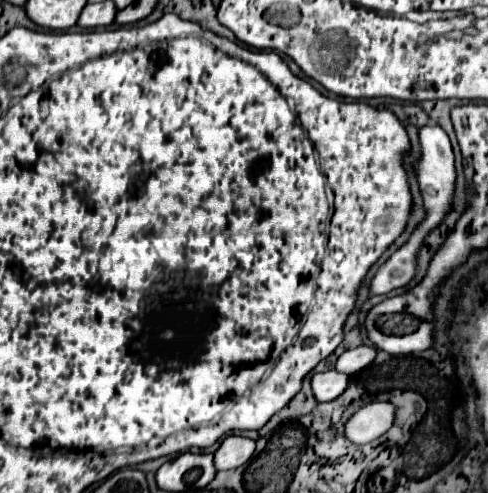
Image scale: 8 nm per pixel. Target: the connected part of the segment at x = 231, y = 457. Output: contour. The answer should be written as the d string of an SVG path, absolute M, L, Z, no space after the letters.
M228 435L214 453L214 467L216 471L236 469L242 463L246 463L252 453L254 453L252 439L240 437L240 435Z

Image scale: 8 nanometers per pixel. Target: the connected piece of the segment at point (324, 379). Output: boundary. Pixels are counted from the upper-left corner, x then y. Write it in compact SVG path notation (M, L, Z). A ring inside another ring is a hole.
M324 371L324 373L314 373L312 381L312 393L316 401L332 401L336 399L348 385L348 375L338 373L338 371Z

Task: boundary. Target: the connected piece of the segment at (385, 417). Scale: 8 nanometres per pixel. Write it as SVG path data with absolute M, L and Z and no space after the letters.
M368 403L346 421L344 437L354 445L366 445L386 433L392 421L394 407L390 403Z

